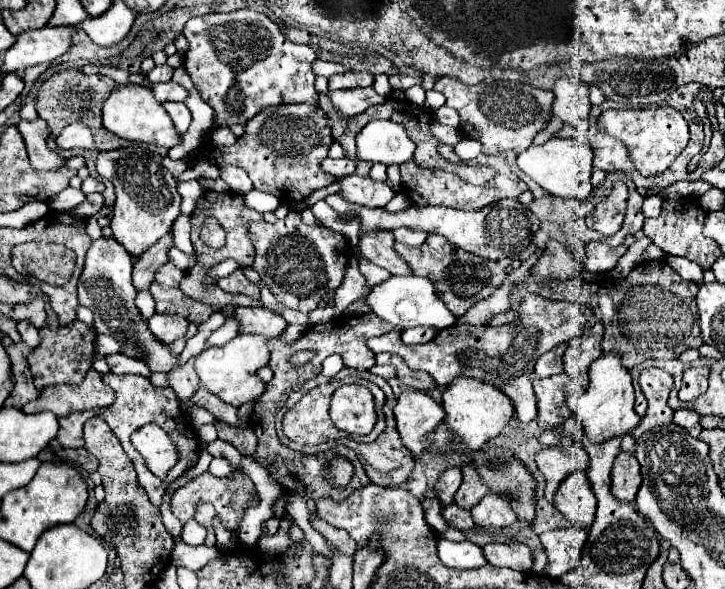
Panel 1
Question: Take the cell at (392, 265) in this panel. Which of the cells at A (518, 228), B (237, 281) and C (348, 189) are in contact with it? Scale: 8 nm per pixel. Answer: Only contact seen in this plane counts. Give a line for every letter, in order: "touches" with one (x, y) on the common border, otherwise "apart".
A: touches (377, 230)
B: apart
C: apart

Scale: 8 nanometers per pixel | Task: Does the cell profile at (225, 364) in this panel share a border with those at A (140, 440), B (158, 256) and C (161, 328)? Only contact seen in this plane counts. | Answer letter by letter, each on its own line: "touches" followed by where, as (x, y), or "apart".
A: apart
B: apart
C: apart

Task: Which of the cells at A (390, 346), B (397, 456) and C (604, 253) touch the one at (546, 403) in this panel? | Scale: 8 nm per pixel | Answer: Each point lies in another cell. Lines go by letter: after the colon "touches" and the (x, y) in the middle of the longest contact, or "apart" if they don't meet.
A: touches (535, 398)
B: apart
C: apart

